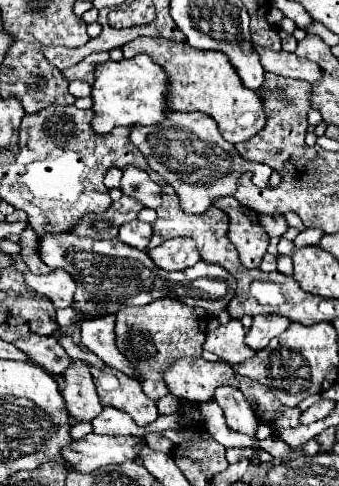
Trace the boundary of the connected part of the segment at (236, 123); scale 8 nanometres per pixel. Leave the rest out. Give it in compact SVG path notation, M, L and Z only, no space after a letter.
M138 37L136 41L126 43L122 51L126 59L146 53L160 63L172 79L172 99L168 101L168 107L172 111L202 111L210 115L218 123L218 129L226 141L248 141L264 127L266 115L262 111L262 101L256 93L252 93L252 89L244 87L240 77L236 77L236 71L224 53L200 51L188 43L176 43L164 37Z

